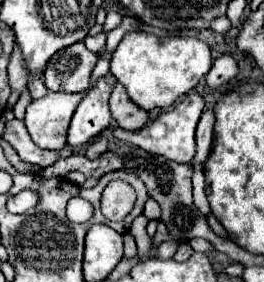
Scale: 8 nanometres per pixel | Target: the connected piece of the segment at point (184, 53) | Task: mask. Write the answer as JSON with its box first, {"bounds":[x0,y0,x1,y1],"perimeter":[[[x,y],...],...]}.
{"bounds":[111,31,211,111],"perimeter":[[[133,31],[127,33],[121,43],[117,45],[113,59],[111,59],[111,73],[117,77],[117,81],[127,89],[131,101],[139,107],[143,107],[145,111],[151,111],[155,107],[159,109],[167,109],[171,107],[179,97],[183,97],[185,93],[189,93],[203,75],[207,75],[207,71],[211,69],[211,51],[207,47],[207,43],[203,43],[197,37],[155,37],[151,33],[143,33],[143,31]]]}

